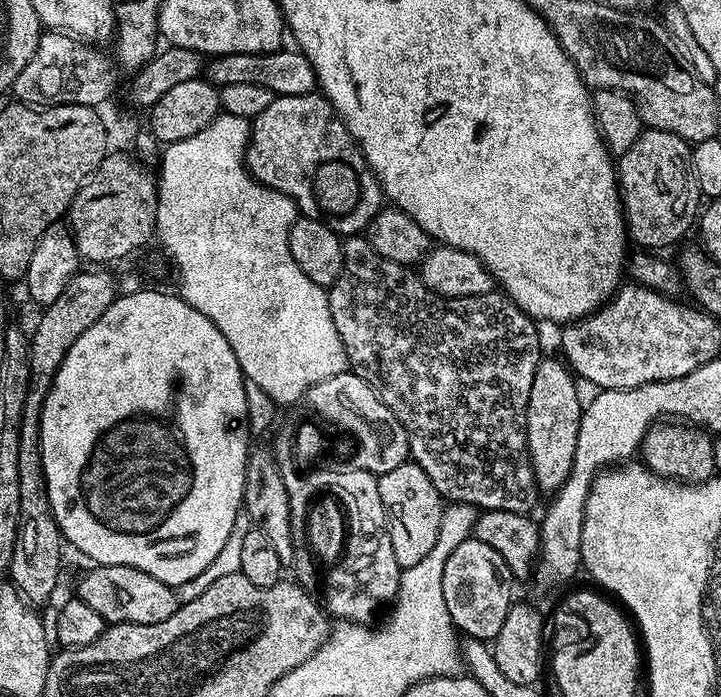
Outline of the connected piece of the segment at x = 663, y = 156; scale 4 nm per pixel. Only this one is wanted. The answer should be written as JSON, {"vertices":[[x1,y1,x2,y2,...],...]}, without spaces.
{"vertices":[[648,128,618,160,618,183,629,237,644,250,660,250,680,239,698,216,692,148,678,134]]}

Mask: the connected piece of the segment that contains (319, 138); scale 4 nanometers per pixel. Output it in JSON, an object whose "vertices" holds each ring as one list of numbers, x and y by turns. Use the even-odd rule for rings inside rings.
{"vertices":[[310,91,293,96,276,96,266,110,262,110,251,121,246,167,255,180,295,200,297,209,307,219,322,220,328,225,336,216,342,216,354,208,354,200,356,200,354,170,352,164,340,164,340,156,354,156,356,148,356,141,323,95]]}

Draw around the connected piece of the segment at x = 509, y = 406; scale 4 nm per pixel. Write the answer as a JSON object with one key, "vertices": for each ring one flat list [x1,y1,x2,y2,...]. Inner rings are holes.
{"vertices":[[363,235,347,237,342,247,344,249,342,270,336,281,327,289,330,318,334,318,334,330,338,330,338,338,346,352,350,371,358,374,358,378,365,380,380,395,380,401,392,411,392,417,408,433,411,459,422,470,426,470,428,477,436,483,436,489,440,491,441,497,470,504,480,510,527,513,528,503,535,497,537,498,538,491,525,453,524,415,527,410,527,399,530,398,531,383,534,382,535,370,542,359,540,340,536,337,537,325,532,317,527,316,521,308,517,308,507,296,497,294,495,291,487,292,485,296,433,298,421,291,417,277,413,273,412,276,408,273,411,271,400,266,390,266,388,260,382,258,382,254,378,254,368,245]]}

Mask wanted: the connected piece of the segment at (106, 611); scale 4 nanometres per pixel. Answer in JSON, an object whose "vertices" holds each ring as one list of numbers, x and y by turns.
{"vertices":[[96,566,80,580,78,598,93,610,98,610,108,624,153,624,166,622,179,610,181,602,177,589,158,582,146,573,130,566]]}

